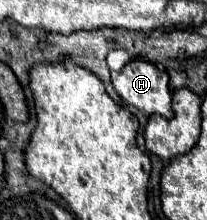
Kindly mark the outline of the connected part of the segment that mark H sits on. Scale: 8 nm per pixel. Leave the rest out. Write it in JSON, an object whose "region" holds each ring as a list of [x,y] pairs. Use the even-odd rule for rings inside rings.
{"region":[[[131,59],[121,71],[111,73],[111,81],[125,103],[149,115],[157,113],[173,117],[169,77],[153,63],[145,59]]]}

